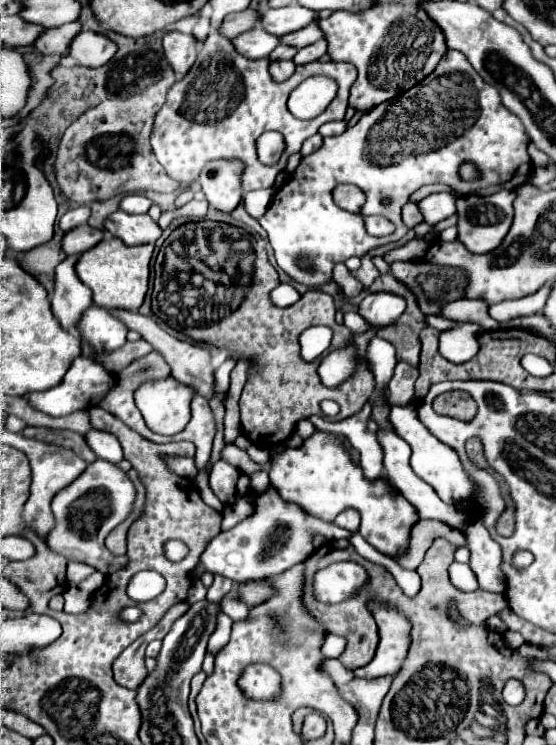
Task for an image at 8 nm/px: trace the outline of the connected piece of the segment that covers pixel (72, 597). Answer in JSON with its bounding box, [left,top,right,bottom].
[63,587,91,613]

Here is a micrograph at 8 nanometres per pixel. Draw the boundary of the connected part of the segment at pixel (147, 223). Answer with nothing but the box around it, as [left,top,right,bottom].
[105,211,163,245]

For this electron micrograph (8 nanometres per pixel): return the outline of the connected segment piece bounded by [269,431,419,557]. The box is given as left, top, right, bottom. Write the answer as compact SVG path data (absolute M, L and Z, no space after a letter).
M317 431L299 449L283 447L281 451L273 451L269 455L269 477L283 501L299 505L303 513L321 521L333 521L345 507L357 509L361 513L359 533L389 557L395 557L407 547L409 529L419 519L415 507L403 495L397 495L383 477L367 481L363 471L351 463L343 439L331 433Z

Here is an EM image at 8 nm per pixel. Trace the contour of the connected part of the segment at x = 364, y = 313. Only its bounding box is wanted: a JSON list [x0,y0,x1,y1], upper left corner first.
[359,293,405,327]

